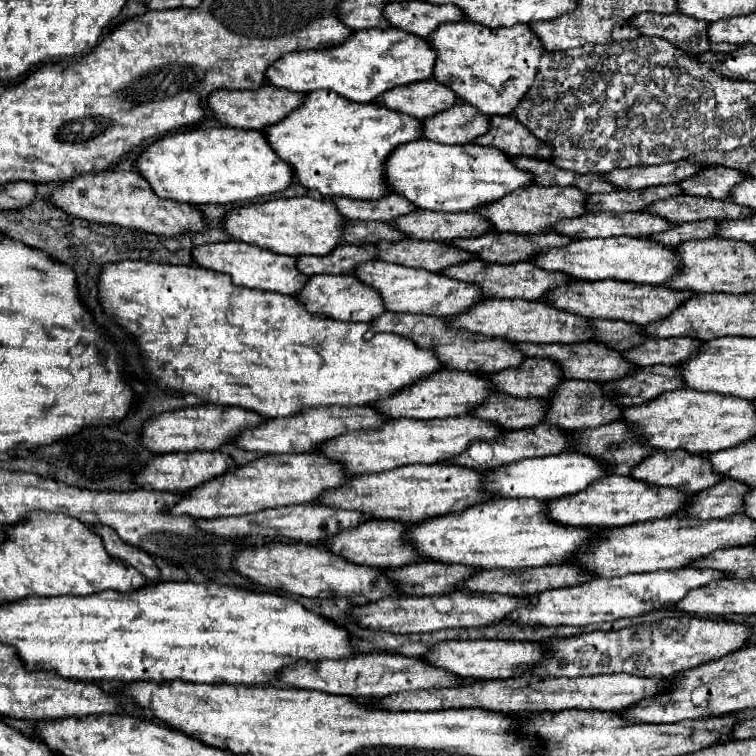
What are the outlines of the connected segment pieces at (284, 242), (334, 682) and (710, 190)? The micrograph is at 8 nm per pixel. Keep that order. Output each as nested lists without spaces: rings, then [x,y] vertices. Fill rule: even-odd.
[[[299,196],[299,198],[277,198],[269,202],[259,204],[245,204],[239,208],[233,208],[227,214],[227,232],[241,242],[257,244],[261,248],[269,248],[277,254],[287,256],[327,256],[335,244],[341,244],[339,240],[339,228],[347,222],[345,216],[337,210],[335,202],[327,198],[311,198],[311,196]]]
[[[361,654],[349,660],[319,660],[319,662],[301,662],[293,668],[285,668],[279,676],[281,682],[297,688],[319,690],[327,694],[351,696],[351,698],[385,698],[397,692],[415,692],[415,690],[431,690],[445,686],[463,686],[465,680],[447,672],[445,668],[435,668],[425,664],[421,658],[409,658],[401,654]]]
[[[711,166],[687,180],[679,182],[679,186],[689,196],[711,196],[717,200],[727,200],[731,196],[731,190],[747,178],[749,176],[743,176],[743,172],[735,172],[735,168]]]

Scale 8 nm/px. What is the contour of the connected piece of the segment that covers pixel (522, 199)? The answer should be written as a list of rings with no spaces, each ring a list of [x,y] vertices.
[[[537,184],[519,192],[511,192],[503,196],[497,204],[487,204],[487,208],[477,208],[481,216],[485,216],[499,232],[513,234],[539,234],[545,230],[553,230],[557,222],[565,218],[579,218],[587,214],[587,194],[579,192],[579,188],[539,188]]]

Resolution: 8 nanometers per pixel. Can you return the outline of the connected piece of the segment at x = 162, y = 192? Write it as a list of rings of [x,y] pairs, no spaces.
[[[233,126],[169,134],[151,144],[135,166],[157,196],[195,206],[251,202],[287,190],[295,178],[295,170],[287,166],[273,148],[269,148],[261,130],[243,130]]]

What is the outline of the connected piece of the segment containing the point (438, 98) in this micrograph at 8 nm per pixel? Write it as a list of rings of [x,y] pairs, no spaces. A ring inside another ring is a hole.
[[[425,80],[425,82],[401,86],[377,98],[379,104],[395,112],[411,114],[413,118],[419,118],[419,120],[425,120],[443,110],[449,110],[457,100],[459,98],[455,98],[455,94],[445,84],[439,84],[437,80]]]

